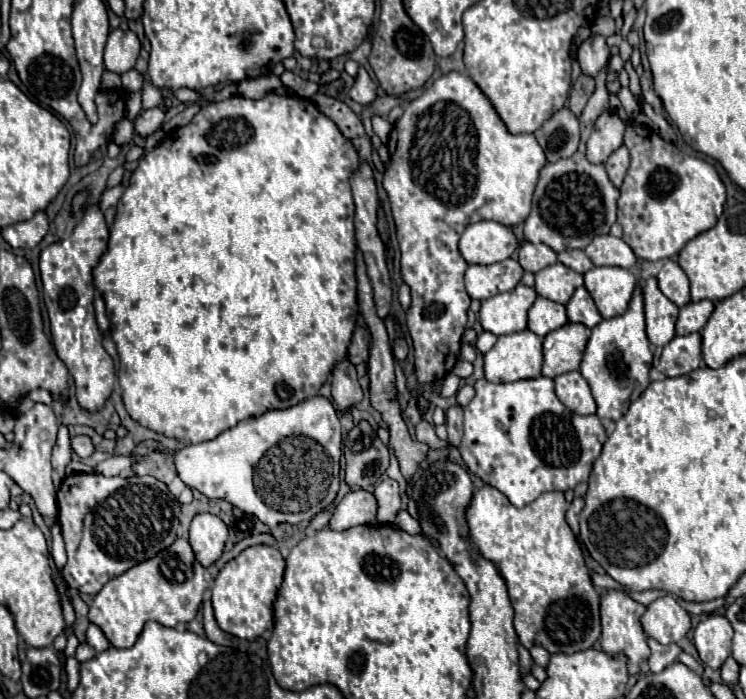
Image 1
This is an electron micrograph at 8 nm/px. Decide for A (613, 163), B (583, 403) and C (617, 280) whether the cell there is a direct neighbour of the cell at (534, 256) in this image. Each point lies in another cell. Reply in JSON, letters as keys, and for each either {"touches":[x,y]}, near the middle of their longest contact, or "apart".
{"A":"apart","B":"apart","C":"apart"}

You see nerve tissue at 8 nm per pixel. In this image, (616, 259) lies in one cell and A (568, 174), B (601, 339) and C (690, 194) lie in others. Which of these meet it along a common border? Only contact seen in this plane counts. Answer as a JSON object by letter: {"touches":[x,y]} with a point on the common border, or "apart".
{"A":{"touches":[595,237]},"B":"apart","C":{"touches":[630,248]}}

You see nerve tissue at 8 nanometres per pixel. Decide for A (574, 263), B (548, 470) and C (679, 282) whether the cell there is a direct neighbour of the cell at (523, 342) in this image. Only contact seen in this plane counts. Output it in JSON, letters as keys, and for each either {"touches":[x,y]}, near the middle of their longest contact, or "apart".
{"A":"apart","B":{"touches":[511,381]},"C":"apart"}

